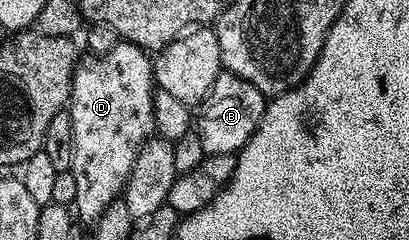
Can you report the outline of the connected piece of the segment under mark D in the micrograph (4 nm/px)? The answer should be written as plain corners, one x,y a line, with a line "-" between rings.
121,40
111,52
89,56
86,62
85,59
78,61
77,69
73,71
67,112
71,116
71,136
75,136
71,148
71,173
75,176
75,214
80,221
82,218
88,224
96,223
102,212
122,197
142,146
155,134
154,93
153,58
140,46

